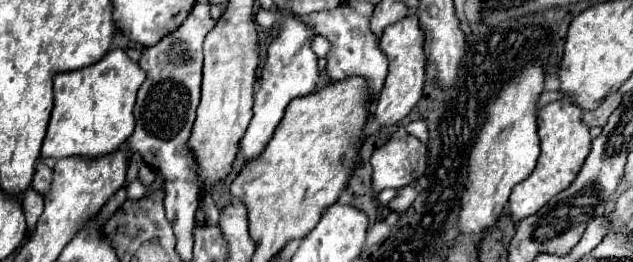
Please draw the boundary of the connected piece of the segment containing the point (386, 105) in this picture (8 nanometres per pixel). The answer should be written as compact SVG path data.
M407 16L401 22L395 22L383 30L383 36L379 40L379 48L387 56L389 62L389 74L385 78L385 86L379 94L377 106L375 106L375 120L381 126L393 126L401 122L411 108L419 102L423 96L423 82L425 82L425 54L423 54L423 42L425 34L419 26L417 16Z

